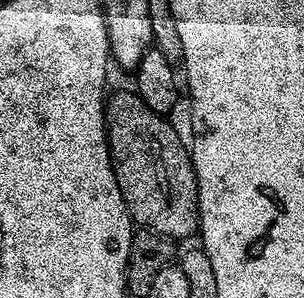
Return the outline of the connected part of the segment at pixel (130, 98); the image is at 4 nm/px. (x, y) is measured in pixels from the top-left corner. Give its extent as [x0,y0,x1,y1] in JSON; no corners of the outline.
[106,90,200,242]

